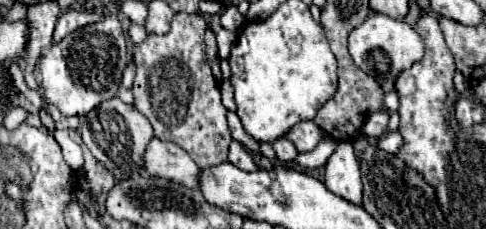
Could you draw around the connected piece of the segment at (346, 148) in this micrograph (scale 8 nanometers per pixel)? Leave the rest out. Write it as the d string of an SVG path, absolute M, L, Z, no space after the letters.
M342 141L338 149L326 163L324 185L338 197L360 205L362 203L362 181L360 181L360 165L356 161L356 153L352 143Z

